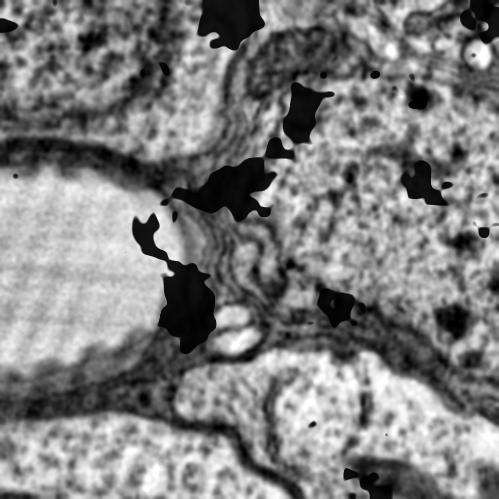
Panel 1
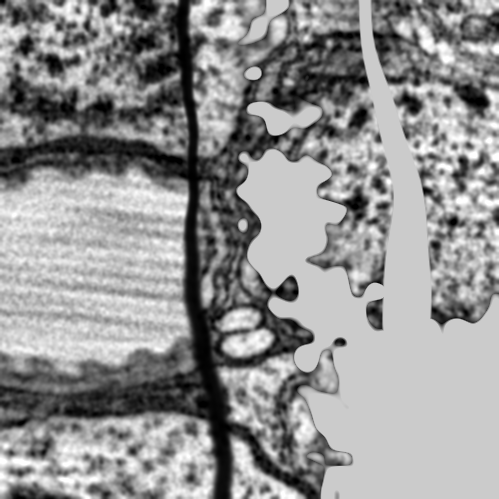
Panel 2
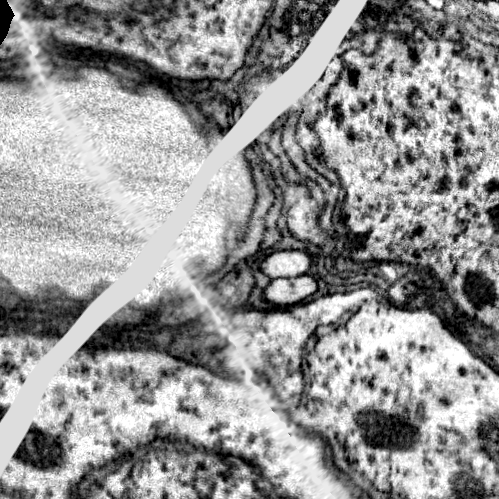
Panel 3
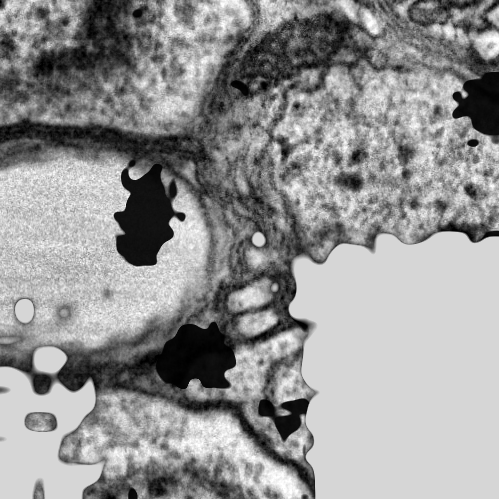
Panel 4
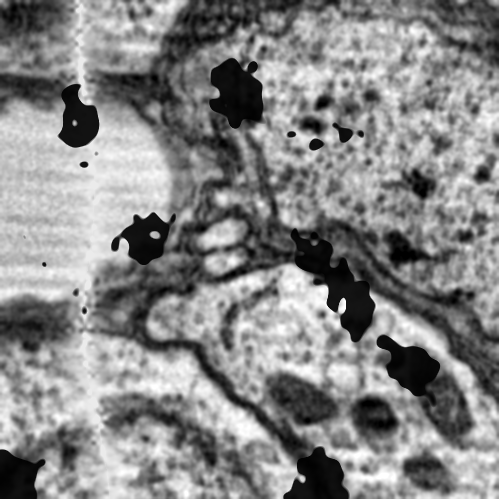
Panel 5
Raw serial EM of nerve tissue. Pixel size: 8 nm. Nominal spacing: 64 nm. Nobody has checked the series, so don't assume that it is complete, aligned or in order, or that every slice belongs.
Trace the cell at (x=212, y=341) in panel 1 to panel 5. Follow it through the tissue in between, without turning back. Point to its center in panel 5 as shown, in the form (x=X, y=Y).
(x=224, y=262)

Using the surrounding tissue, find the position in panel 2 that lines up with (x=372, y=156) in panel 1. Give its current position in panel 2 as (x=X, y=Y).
(x=429, y=160)

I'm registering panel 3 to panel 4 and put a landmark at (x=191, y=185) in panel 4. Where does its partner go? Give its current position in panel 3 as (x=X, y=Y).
(x=222, y=127)

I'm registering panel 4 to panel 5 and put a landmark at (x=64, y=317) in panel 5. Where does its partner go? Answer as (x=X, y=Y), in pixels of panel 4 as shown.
(x=99, y=364)

